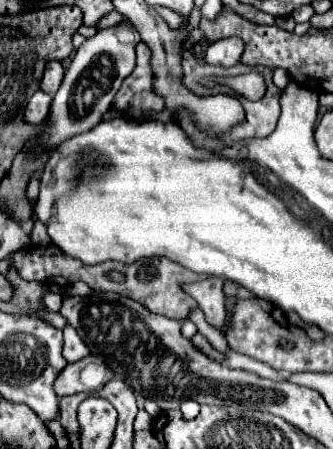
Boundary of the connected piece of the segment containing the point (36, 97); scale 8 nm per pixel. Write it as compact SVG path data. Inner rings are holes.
M41 90L35 92L25 108L25 122L31 122L31 124L43 122L49 116L49 108L51 108L51 96L43 94Z

